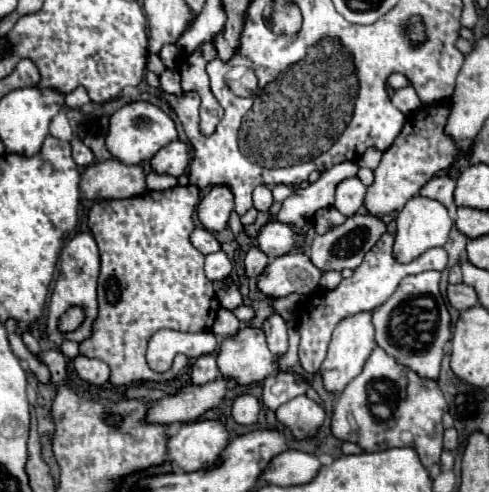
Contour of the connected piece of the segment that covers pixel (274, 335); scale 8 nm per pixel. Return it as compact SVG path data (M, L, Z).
M270 314L266 320L264 320L264 326L262 330L266 332L266 338L268 338L268 346L274 354L284 354L288 350L288 336L286 336L286 322L280 314Z

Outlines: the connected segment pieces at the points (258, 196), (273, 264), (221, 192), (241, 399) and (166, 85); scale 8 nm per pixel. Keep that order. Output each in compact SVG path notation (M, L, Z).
M258 186L254 190L254 208L260 212L268 212L272 206L272 190L266 186Z
M290 252L270 260L258 278L258 288L272 298L288 296L292 292L310 294L320 278L322 272L304 252Z
M212 186L198 204L198 218L208 232L222 232L234 210L234 194L228 186Z
M242 394L234 400L232 406L232 416L238 424L254 424L260 414L260 400L252 394Z
M166 69L160 76L160 88L168 94L180 94L182 92L180 82L181 77L177 71Z

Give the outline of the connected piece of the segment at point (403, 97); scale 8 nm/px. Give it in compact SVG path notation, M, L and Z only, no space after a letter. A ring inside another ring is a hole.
M410 84L404 86L404 88L400 88L400 90L396 90L396 92L392 94L392 104L394 104L402 114L406 114L406 116L412 114L412 112L416 112L416 110L422 106L416 90L414 90Z

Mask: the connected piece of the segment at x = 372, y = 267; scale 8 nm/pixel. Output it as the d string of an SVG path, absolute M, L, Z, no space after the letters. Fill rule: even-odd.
M386 232L374 244L374 248L364 256L362 264L354 270L352 278L342 280L334 290L308 296L306 302L300 306L300 310L298 310L300 336L302 336L300 338L300 364L308 374L316 374L320 370L320 366L326 358L330 334L342 318L352 316L352 314L362 312L362 310L378 308L380 304L384 304L392 296L392 292L396 290L396 286L400 284L402 278L406 278L410 274L426 272L426 270L444 270L448 264L448 254L444 248L430 248L422 256L418 256L416 260L412 260L408 264L400 264L400 262L396 262L396 258L392 254L392 246L394 246L394 236Z

